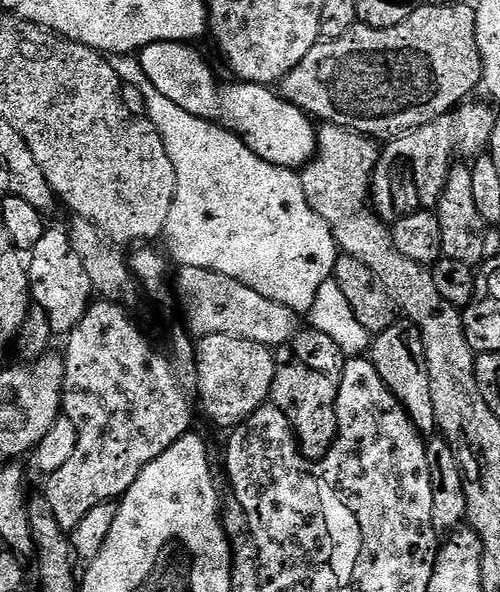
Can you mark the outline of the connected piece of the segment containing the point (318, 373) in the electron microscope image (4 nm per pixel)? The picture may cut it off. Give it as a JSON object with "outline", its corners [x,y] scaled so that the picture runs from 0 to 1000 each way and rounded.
{"outline":[[[624,551],[604,552],[550,595],[554,623],[538,676],[574,706],[614,777],[642,777],[674,736],[674,660],[682,644],[686,598],[670,576]]]}

